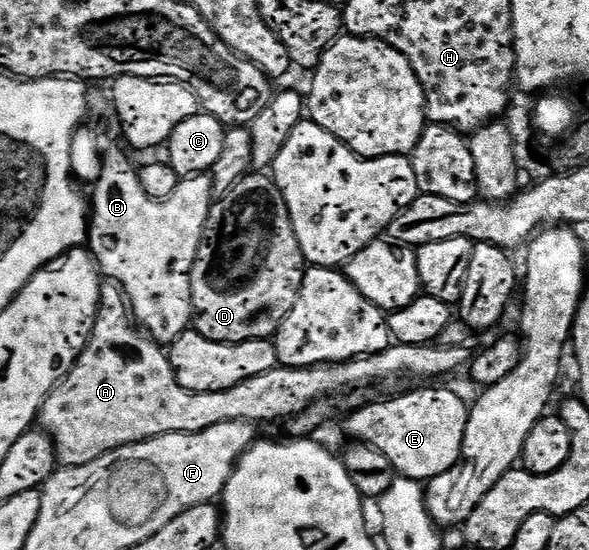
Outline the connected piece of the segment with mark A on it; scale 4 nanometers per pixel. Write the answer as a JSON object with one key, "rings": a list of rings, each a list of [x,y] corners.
{"rings":[[[105,279],[101,282],[97,318],[87,347],[47,395],[39,414],[39,425],[57,445],[58,462],[62,466],[79,467],[91,463],[91,459],[99,459],[99,455],[107,455],[107,451],[168,433],[194,433],[228,421],[284,422],[304,413],[310,405],[318,404],[325,399],[321,397],[331,393],[369,385],[372,381],[385,381],[400,373],[441,377],[456,369],[464,370],[470,360],[470,350],[464,345],[393,343],[382,353],[371,353],[354,361],[312,365],[306,369],[278,367],[227,391],[196,393],[179,387],[168,352],[137,324],[119,283]]]}

